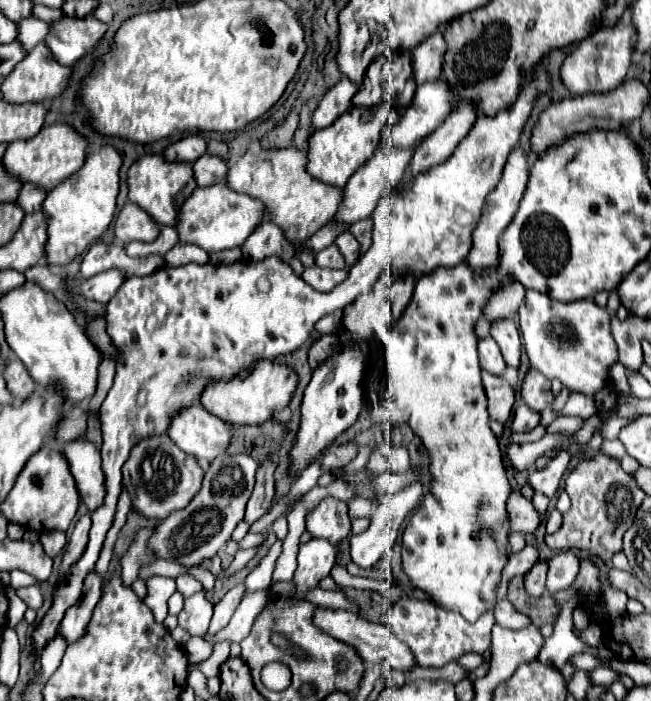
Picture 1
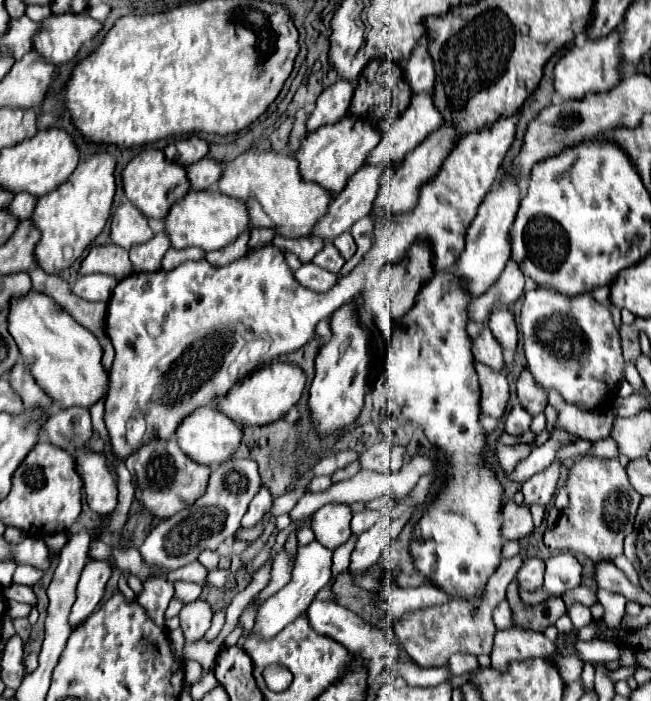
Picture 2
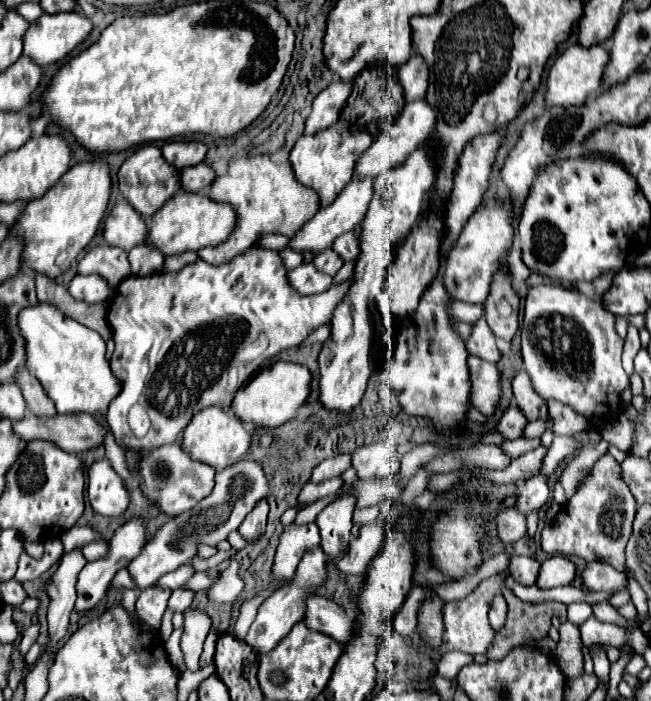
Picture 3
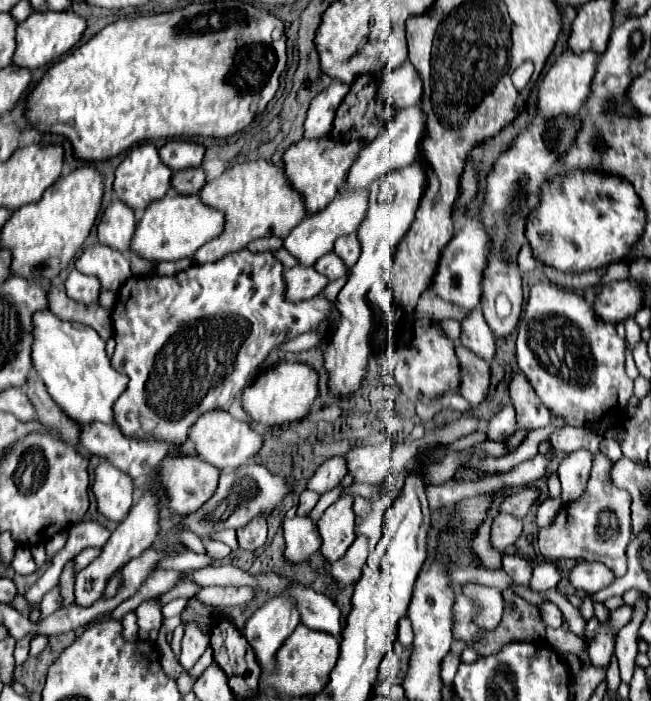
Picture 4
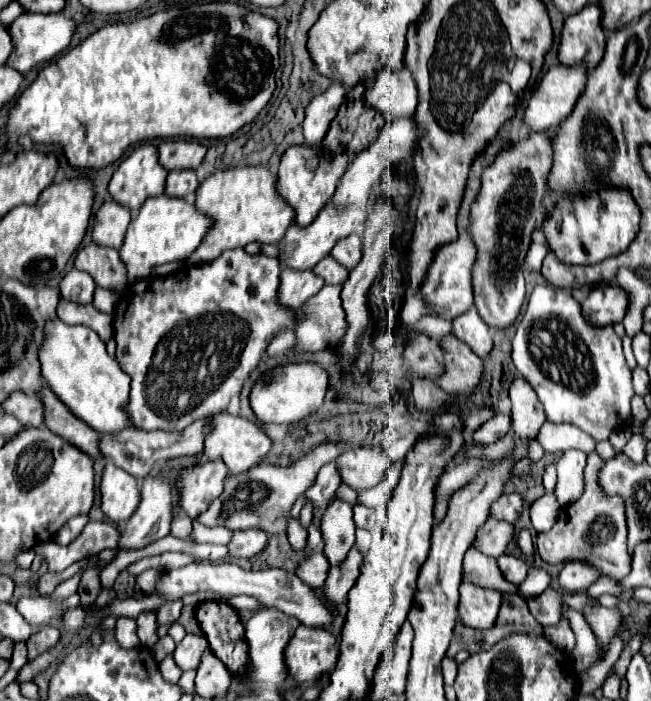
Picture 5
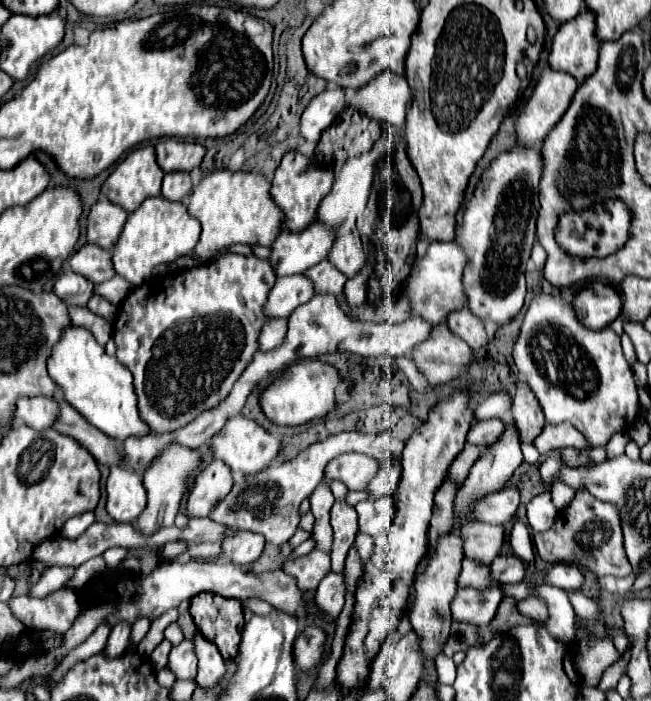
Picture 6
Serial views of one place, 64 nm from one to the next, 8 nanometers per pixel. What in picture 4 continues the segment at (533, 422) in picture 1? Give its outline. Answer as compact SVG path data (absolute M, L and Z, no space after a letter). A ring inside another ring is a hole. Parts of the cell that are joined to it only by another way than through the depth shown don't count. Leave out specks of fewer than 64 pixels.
M508 406L508 408L500 410L494 418L490 418L486 436L488 436L488 440L492 440L492 442L502 442L502 440L506 440L514 430L516 430L516 412L514 412L512 406Z

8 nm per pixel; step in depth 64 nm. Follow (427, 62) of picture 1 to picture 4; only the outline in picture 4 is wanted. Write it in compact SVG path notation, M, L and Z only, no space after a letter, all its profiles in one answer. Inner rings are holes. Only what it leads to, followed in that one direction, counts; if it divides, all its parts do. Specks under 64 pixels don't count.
M406 60L400 68L386 72L376 96L394 110L416 106L422 98L422 80L416 68Z

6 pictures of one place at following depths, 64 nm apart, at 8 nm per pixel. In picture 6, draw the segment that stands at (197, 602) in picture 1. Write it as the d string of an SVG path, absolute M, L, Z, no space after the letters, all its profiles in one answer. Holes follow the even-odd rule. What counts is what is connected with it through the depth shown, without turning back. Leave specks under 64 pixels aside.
M184 640L174 646L168 654L168 668L174 672L176 680L194 680L196 678L196 658L192 640Z

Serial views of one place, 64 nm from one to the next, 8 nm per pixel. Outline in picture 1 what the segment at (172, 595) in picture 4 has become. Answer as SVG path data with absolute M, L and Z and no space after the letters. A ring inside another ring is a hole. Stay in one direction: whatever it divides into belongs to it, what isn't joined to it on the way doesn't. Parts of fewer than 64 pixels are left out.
M258 546L249 549L239 549L235 555L235 558L231 566L223 570L217 579L228 578L235 574L238 570L243 568L255 555L258 550Z

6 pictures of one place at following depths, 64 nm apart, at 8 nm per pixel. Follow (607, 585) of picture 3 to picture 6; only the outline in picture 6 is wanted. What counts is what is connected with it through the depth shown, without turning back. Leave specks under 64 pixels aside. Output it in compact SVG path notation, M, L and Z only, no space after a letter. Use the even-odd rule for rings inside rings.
M550 564L550 568L544 572L542 580L550 586L558 586L564 590L580 588L584 582L578 566L574 566L574 564Z

